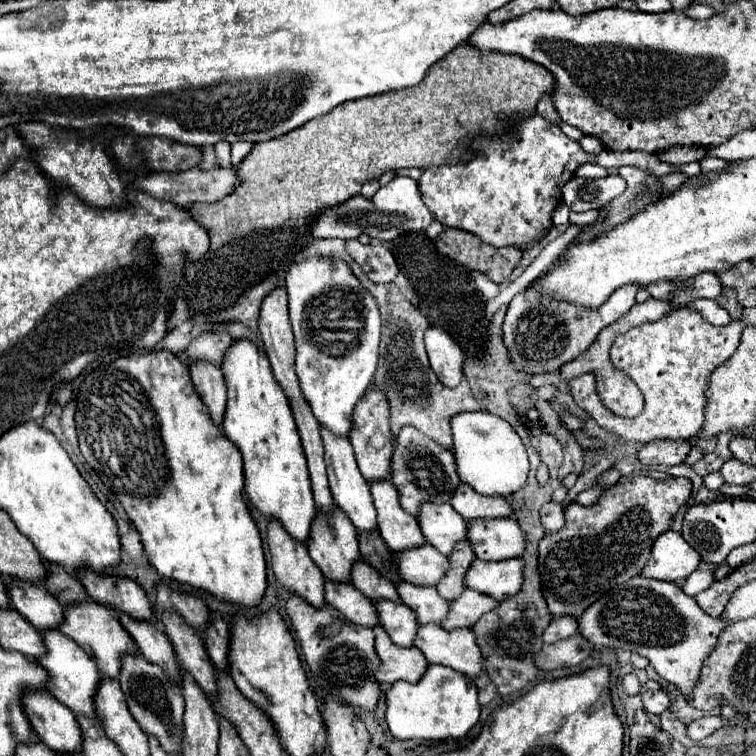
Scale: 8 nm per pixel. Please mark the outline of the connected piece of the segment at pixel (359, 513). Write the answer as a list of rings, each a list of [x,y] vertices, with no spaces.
[[[322,429],[322,439],[324,439],[324,449],[326,449],[326,467],[328,467],[328,481],[330,481],[330,491],[334,497],[334,503],[344,511],[344,515],[352,521],[352,525],[358,531],[370,533],[378,529],[378,515],[372,503],[370,495],[370,485],[366,485],[362,473],[356,467],[356,459],[352,453],[350,441],[334,441],[326,429]]]

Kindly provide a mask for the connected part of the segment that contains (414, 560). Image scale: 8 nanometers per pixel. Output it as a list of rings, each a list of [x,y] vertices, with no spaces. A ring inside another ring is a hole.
[[[430,543],[422,549],[410,549],[410,553],[396,553],[398,571],[404,581],[412,585],[434,587],[450,571],[450,561],[438,553]]]

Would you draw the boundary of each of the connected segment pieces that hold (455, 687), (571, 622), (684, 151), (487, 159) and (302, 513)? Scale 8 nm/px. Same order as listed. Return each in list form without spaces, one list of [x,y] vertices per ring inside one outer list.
[[[428,665],[422,681],[418,683],[408,683],[408,681],[398,681],[390,685],[386,691],[386,721],[392,731],[392,735],[400,741],[408,739],[420,739],[420,741],[440,741],[440,739],[462,739],[466,733],[478,723],[480,719],[480,705],[478,705],[478,689],[472,677],[466,677],[464,673],[458,673],[450,667],[444,665]]]
[[[570,615],[566,617],[554,617],[548,629],[544,631],[544,641],[546,643],[556,643],[560,639],[566,639],[578,631],[578,621]]]
[[[678,147],[678,149],[666,149],[658,153],[658,159],[672,165],[682,165],[690,161],[700,161],[704,155],[706,155],[706,149],[702,147]]]
[[[540,115],[524,119],[508,136],[480,137],[472,143],[472,149],[476,152],[472,161],[428,167],[418,185],[424,203],[442,225],[470,231],[494,247],[522,247],[542,237],[542,233],[552,227],[554,209],[562,203],[562,185],[574,177],[580,165],[592,161],[592,155],[588,155],[578,141],[566,137],[560,127],[554,127]]]
[[[250,341],[232,343],[226,351],[222,371],[228,385],[228,405],[222,427],[228,441],[242,453],[244,493],[264,519],[278,521],[290,537],[308,545],[316,509],[304,451],[286,395],[272,377],[266,355]]]

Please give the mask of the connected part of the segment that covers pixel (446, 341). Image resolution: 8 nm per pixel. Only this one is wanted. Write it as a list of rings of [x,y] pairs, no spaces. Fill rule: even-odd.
[[[430,327],[424,335],[430,367],[446,387],[456,387],[464,377],[466,353],[442,327]]]

